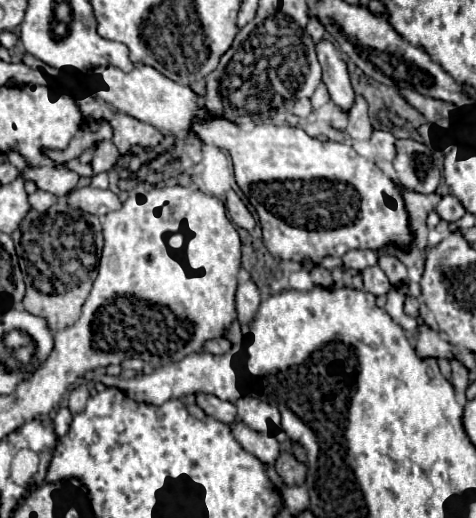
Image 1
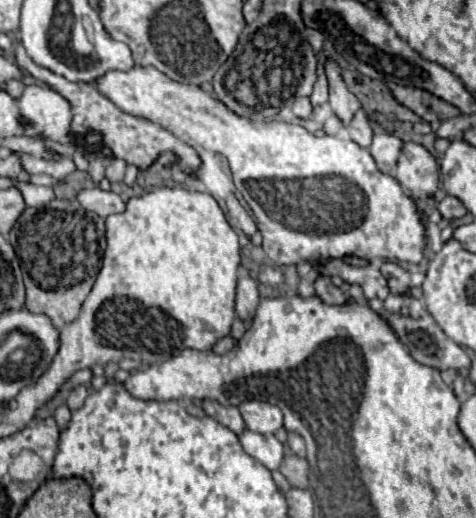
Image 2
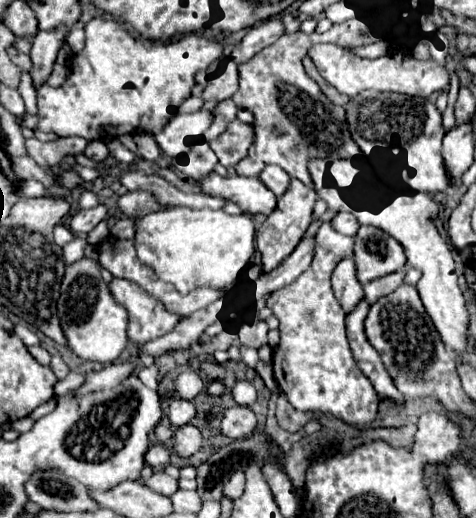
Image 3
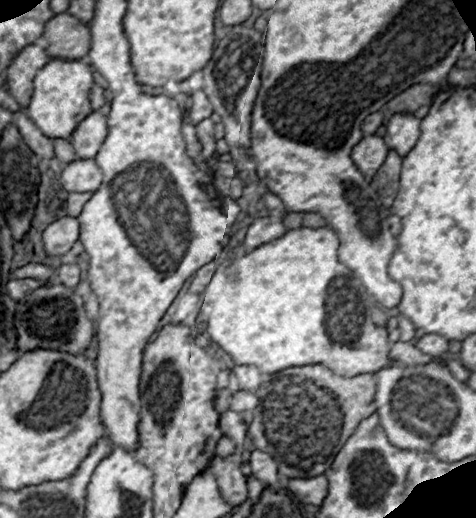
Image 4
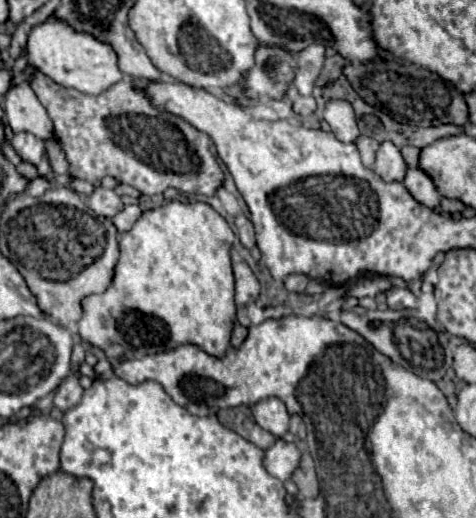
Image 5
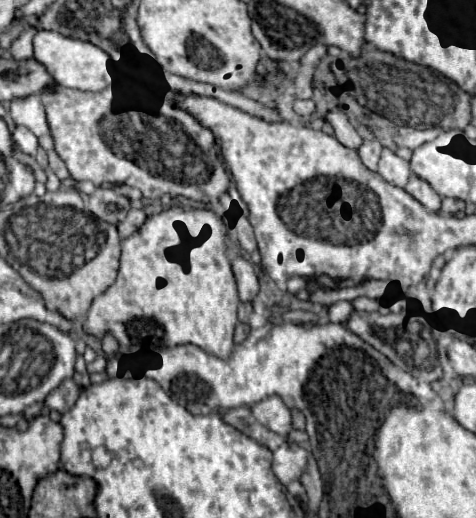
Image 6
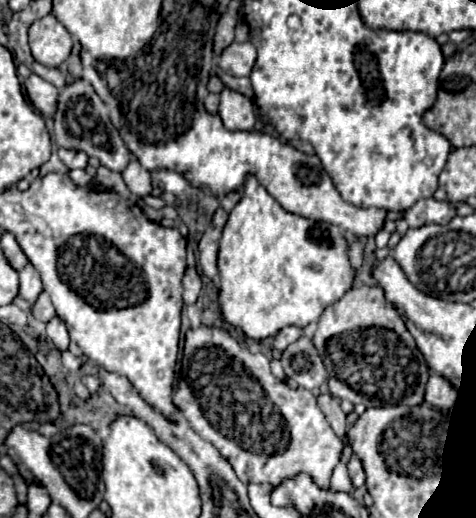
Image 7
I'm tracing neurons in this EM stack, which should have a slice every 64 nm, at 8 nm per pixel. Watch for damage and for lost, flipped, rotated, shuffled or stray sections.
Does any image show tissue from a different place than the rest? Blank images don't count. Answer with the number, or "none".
3

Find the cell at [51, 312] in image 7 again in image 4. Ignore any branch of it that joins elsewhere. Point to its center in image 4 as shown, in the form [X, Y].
[75, 200]

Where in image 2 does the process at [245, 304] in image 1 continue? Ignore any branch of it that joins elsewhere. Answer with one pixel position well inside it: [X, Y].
[248, 296]

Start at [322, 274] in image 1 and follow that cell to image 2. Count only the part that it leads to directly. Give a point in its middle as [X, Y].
[325, 288]

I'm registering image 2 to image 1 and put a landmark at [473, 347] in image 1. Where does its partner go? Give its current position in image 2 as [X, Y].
[473, 347]

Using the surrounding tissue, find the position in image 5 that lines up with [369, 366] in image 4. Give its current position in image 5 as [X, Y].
[78, 327]

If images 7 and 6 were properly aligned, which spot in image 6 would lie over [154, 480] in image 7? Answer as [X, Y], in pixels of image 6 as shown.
[204, 44]

